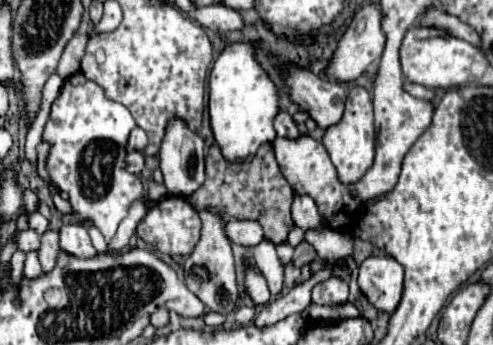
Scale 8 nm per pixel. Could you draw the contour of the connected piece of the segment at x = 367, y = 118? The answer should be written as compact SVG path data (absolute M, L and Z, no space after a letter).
M352 86L348 90L346 112L344 112L342 120L338 124L334 124L334 128L326 128L324 138L322 138L322 144L328 150L332 164L336 166L342 182L346 182L346 184L358 182L364 176L364 172L372 166L374 140L376 140L376 130L374 130L374 112L370 92L362 86Z

